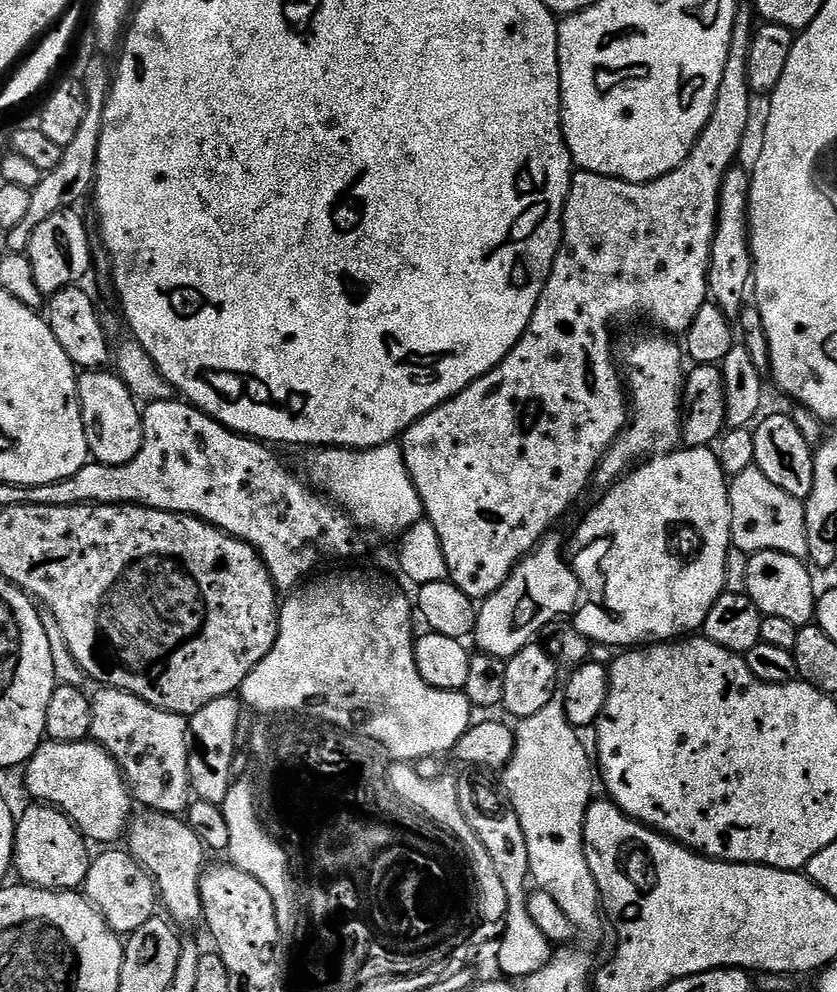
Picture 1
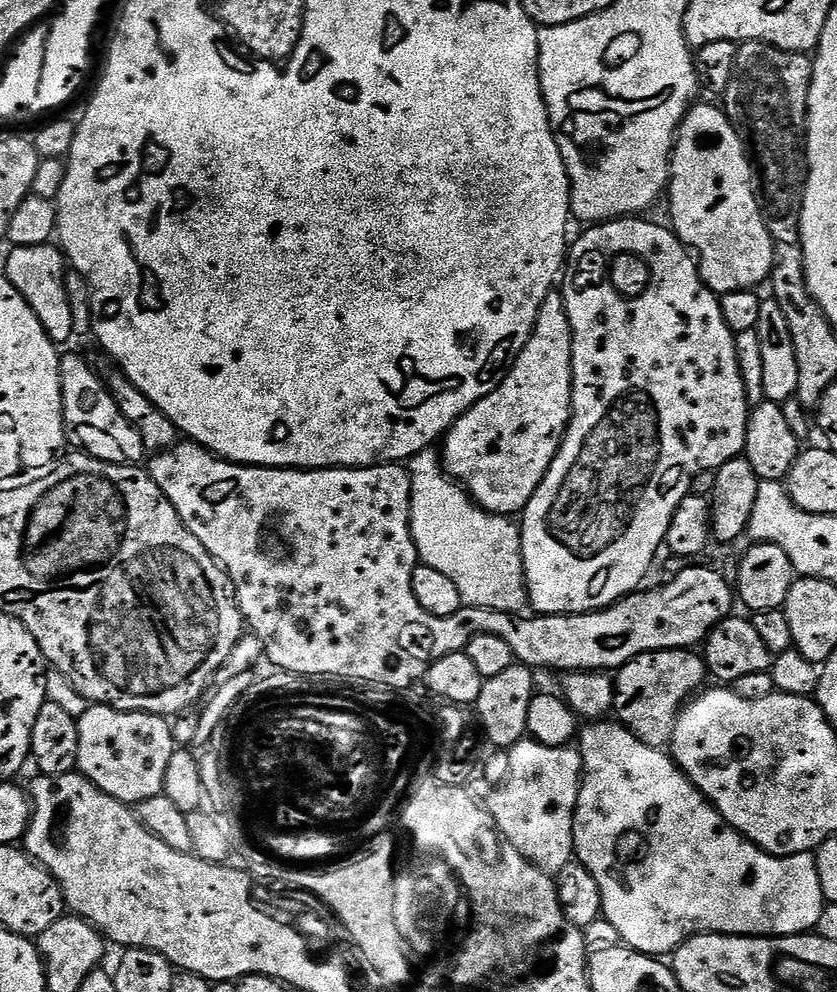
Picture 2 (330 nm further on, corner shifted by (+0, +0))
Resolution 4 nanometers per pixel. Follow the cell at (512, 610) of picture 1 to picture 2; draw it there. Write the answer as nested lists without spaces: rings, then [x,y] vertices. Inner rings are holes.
[[[617,218],[615,220],[601,222],[589,227],[587,231],[585,231],[588,233],[586,233],[577,244],[575,241],[570,248],[570,256],[572,259],[570,272],[572,268],[572,277],[569,278],[568,285],[562,288],[562,295],[566,302],[566,314],[570,314],[570,322],[572,323],[572,420],[568,423],[568,432],[565,434],[563,442],[560,443],[559,454],[554,458],[550,470],[545,474],[543,482],[538,486],[534,498],[530,498],[530,502],[524,507],[522,523],[520,524],[520,541],[524,547],[524,582],[528,586],[528,604],[531,605],[531,607],[536,607],[533,609],[542,616],[573,616],[579,612],[597,612],[599,608],[609,608],[611,604],[618,603],[623,596],[630,596],[633,592],[637,591],[637,589],[643,585],[640,583],[643,582],[644,575],[651,570],[652,563],[656,560],[656,551],[658,551],[659,548],[663,549],[665,547],[668,531],[670,530],[670,522],[674,518],[674,514],[678,510],[682,498],[686,498],[693,491],[698,474],[721,468],[724,463],[728,463],[732,459],[739,457],[744,450],[750,405],[746,396],[746,386],[742,382],[738,358],[736,357],[736,338],[730,330],[730,326],[726,326],[726,318],[722,318],[720,296],[715,292],[711,292],[708,287],[705,286],[704,280],[700,277],[700,270],[693,253],[689,251],[684,241],[672,231],[671,227],[664,225],[663,228],[660,224],[651,224],[650,221],[644,219],[648,218]],[[640,264],[648,271],[644,276],[644,285],[641,286],[640,293],[638,293],[637,296],[627,296],[627,294],[623,292],[624,280],[630,287],[638,287],[640,284],[640,276],[636,271],[639,270]]]

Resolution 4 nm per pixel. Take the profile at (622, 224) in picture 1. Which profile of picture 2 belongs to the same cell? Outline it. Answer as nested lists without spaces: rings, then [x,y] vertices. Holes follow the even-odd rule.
[[[554,290],[546,298],[546,302],[542,302],[542,310],[538,314],[536,328],[532,331],[532,336],[526,342],[522,354],[514,362],[514,366],[508,369],[504,381],[493,392],[482,397],[474,407],[461,414],[443,437],[442,463],[445,469],[457,481],[463,483],[479,507],[487,508],[489,512],[497,516],[507,516],[509,518],[523,513],[524,507],[530,502],[530,498],[534,498],[538,486],[543,482],[545,474],[548,473],[550,466],[554,462],[554,458],[559,454],[560,443],[563,442],[564,436],[568,432],[568,423],[572,420],[572,390],[572,323],[570,322],[570,314],[566,314],[566,302],[563,295],[559,291]]]

